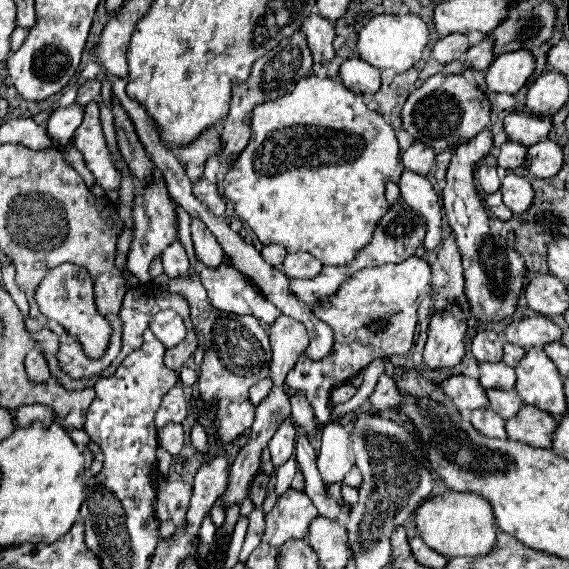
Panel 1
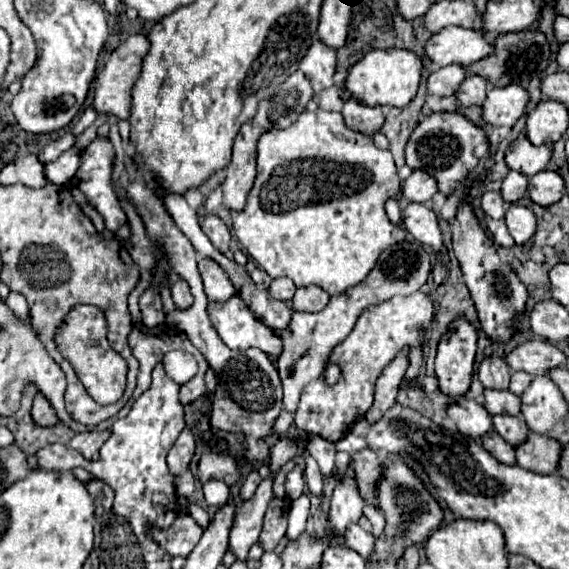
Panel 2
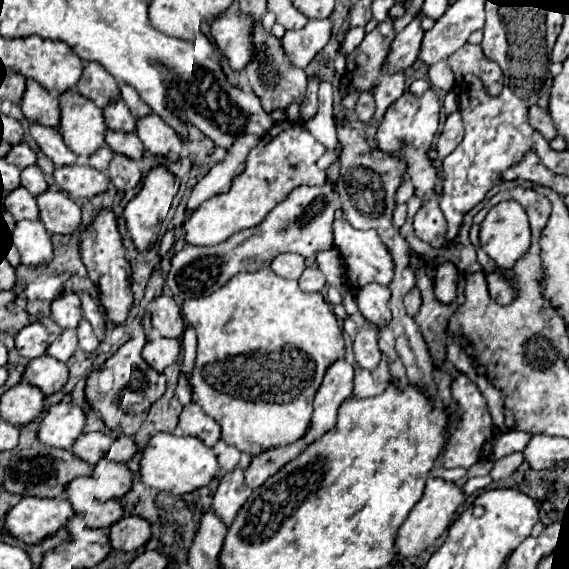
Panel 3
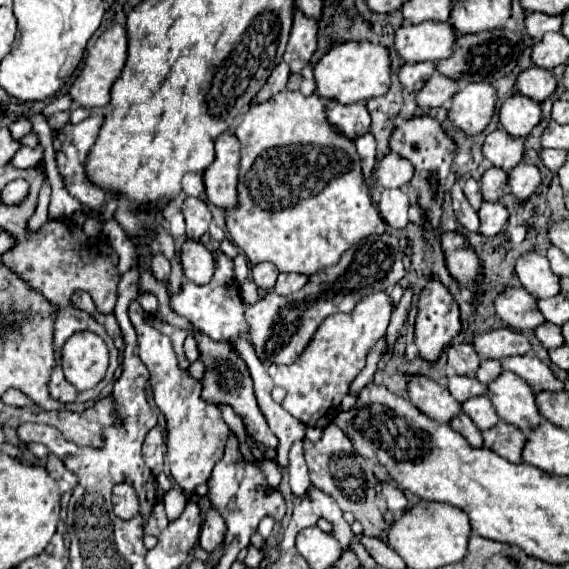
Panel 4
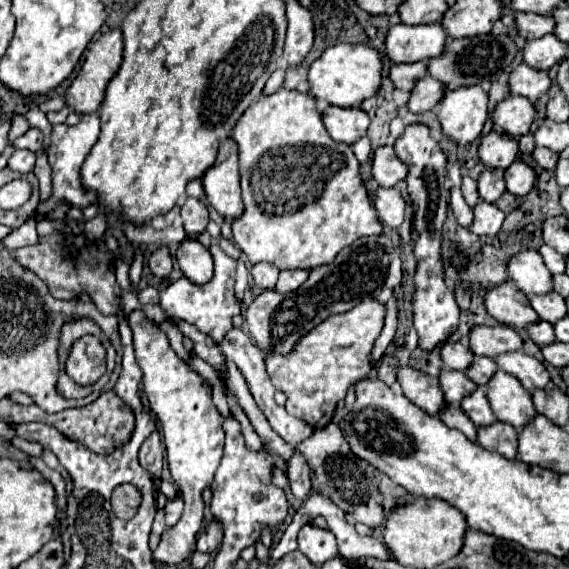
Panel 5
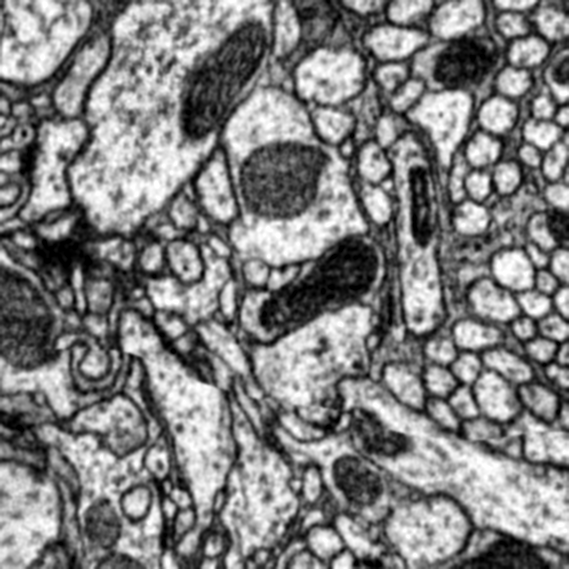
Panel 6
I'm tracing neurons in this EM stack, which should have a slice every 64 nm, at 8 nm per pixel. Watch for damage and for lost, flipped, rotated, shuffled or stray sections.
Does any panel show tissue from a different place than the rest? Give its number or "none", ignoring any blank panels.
none

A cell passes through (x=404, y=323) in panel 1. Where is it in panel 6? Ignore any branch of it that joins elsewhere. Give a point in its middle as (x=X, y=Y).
(x=303, y=368)

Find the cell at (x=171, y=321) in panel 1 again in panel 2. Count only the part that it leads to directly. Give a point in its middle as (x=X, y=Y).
(x=181, y=365)

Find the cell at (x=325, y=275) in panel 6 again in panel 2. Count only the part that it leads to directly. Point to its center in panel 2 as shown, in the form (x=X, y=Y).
(x=404, y=269)

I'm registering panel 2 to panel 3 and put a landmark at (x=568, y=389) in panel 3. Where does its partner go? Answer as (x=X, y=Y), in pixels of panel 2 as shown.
(x=9, y=237)

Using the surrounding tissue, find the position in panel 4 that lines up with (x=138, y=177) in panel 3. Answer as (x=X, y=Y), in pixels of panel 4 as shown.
(x=453, y=361)

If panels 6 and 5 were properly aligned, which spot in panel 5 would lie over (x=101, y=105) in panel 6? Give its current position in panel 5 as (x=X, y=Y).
(x=110, y=106)

